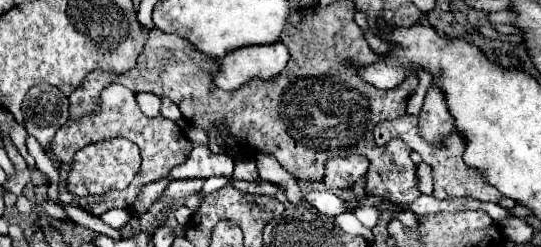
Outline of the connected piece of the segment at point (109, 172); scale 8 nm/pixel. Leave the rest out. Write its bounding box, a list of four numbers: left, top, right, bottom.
[67,138,141,196]

